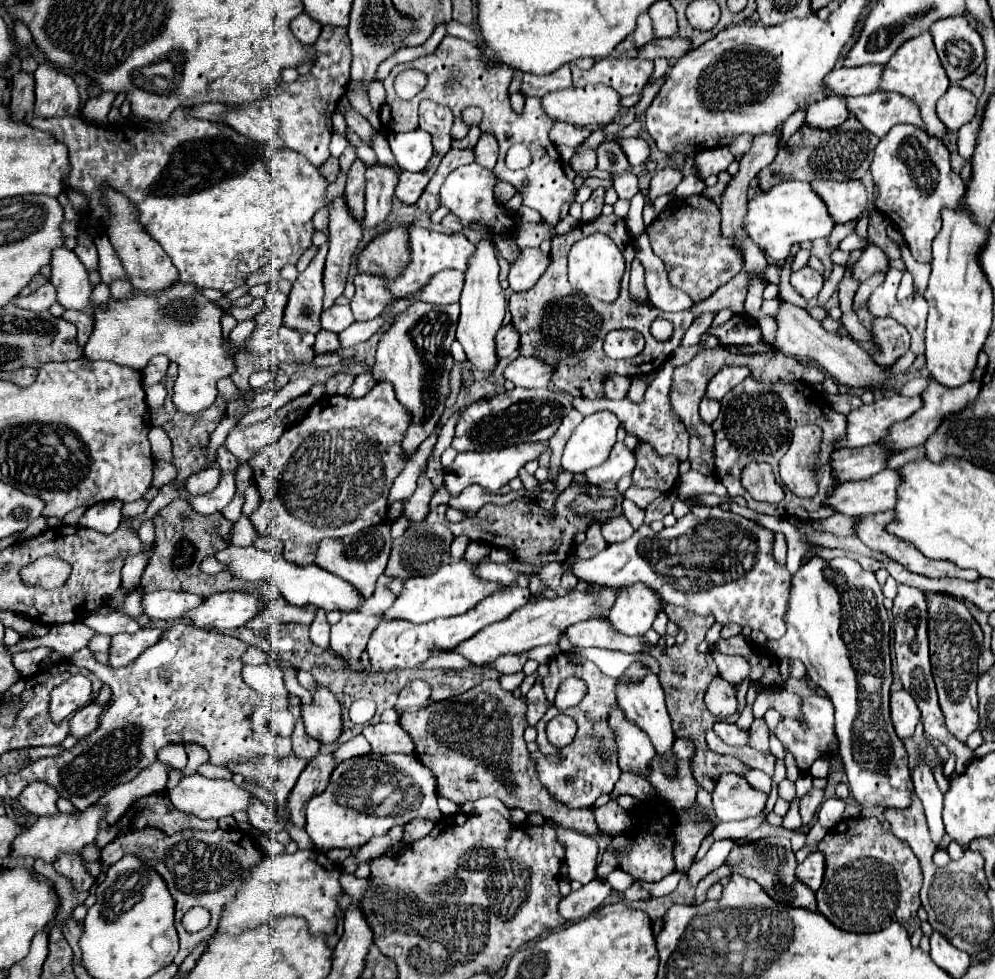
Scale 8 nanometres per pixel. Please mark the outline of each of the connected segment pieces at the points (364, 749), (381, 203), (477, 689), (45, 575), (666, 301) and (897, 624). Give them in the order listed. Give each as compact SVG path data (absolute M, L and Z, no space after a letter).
M354 736L352 740L340 744L332 756L336 762L342 762L342 760L348 760L348 758L354 758L354 756L360 756L360 754L368 754L370 752L370 744L364 736Z
M376 160L374 166L366 166L366 216L364 226L378 226L386 222L392 196L398 182L398 172Z
M484 680L466 692L466 704L452 704L448 700L434 702L416 712L404 712L400 726L416 744L416 756L430 768L438 780L438 794L464 804L482 796L498 796L506 806L518 806L524 812L538 812L544 820L552 820L564 828L598 834L592 810L572 810L550 800L550 794L534 776L534 762L530 760L524 730L526 704L514 698L512 692L500 688L498 680Z
M42 556L20 570L20 578L26 586L40 586L46 590L60 588L62 584L66 584L68 576L70 564L54 556Z
M642 234L636 240L636 258L646 268L646 286L650 300L656 308L664 312L680 312L692 306L690 296L686 296L682 290L668 284L668 272L662 260L652 252L650 242L646 240L646 234Z
M898 586L898 596L894 600L894 654L896 654L896 662L898 662L898 676L904 684L904 690L910 692L922 712L922 724L924 724L924 734L930 738L940 740L942 744L946 744L948 752L956 756L956 772L962 774L970 762L976 758L976 754L964 746L962 742L954 740L954 736L950 736L950 732L946 730L944 724L944 716L942 710L938 706L938 696L936 696L936 686L932 680L932 672L930 672L930 654L928 654L928 606L924 600L924 594L918 592L916 588L910 586Z

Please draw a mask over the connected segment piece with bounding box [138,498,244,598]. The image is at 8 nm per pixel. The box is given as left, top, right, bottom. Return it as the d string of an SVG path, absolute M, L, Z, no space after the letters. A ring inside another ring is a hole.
M176 498L168 506L164 506L154 518L154 528L156 528L156 548L150 558L150 564L146 566L138 590L178 590L178 592L190 592L198 594L200 598L208 598L216 592L232 592L232 590L244 590L242 580L234 580L230 572L220 572L216 576L208 576L200 572L200 562L206 556L212 556L214 552L226 548L230 544L230 532L232 532L232 522L226 520L222 514L194 514L190 504L184 500ZM180 514L188 514L188 520L180 520Z

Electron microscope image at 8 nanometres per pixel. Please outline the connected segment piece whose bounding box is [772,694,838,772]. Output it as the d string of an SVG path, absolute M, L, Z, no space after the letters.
M810 694L800 698L800 718L782 716L778 726L772 730L772 734L782 742L782 746L794 756L796 766L800 772L806 772L818 758L832 756L838 750L838 742L834 736L834 708L826 696Z

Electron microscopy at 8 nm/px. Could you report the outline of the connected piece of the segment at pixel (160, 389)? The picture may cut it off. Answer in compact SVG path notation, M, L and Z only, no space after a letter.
M154 384L150 388L144 388L146 404L148 408L158 408L160 404L164 404L164 398L166 398L166 390L162 384Z

